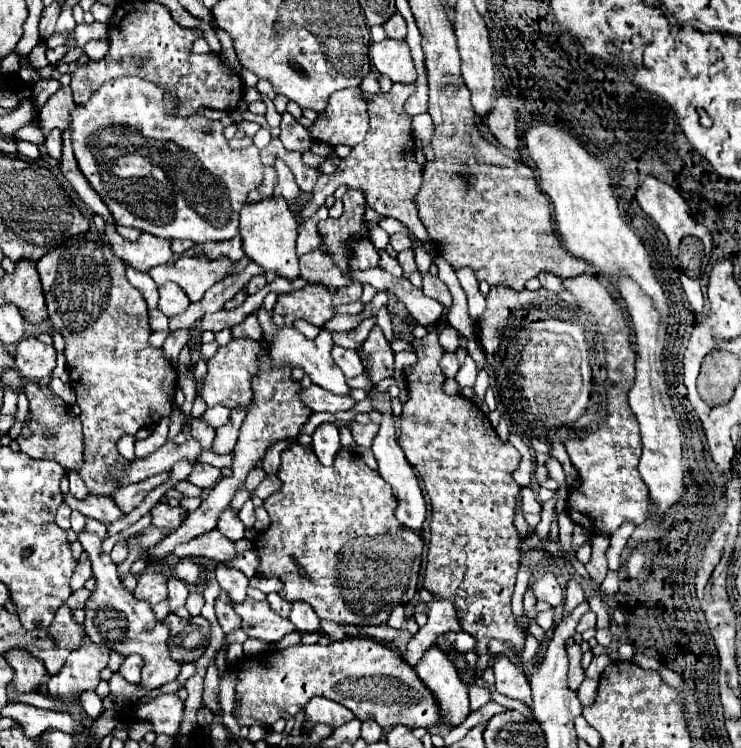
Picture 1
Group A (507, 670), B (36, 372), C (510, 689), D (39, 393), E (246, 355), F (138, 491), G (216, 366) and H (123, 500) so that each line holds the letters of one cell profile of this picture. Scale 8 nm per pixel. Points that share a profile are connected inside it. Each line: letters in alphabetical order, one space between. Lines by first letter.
A C
B
D
E G
F H

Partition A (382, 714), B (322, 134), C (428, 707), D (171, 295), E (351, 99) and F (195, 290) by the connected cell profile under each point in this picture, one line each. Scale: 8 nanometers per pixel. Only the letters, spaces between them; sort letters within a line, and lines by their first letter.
A C
B E
D
F

